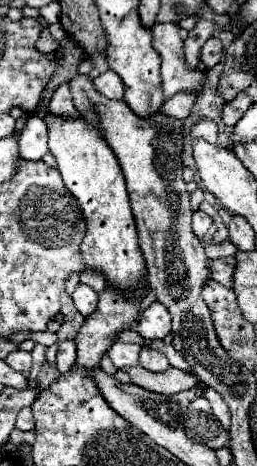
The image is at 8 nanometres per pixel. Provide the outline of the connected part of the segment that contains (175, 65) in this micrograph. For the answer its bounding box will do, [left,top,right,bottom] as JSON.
[153,23,205,99]

